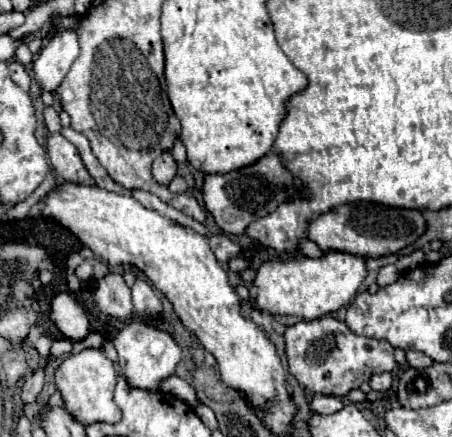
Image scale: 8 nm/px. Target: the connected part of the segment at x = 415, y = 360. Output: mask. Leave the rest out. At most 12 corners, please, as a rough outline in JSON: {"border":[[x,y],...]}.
{"border":[[406,352],[408,364],[416,370],[424,370],[434,364],[432,358],[414,352]]}

